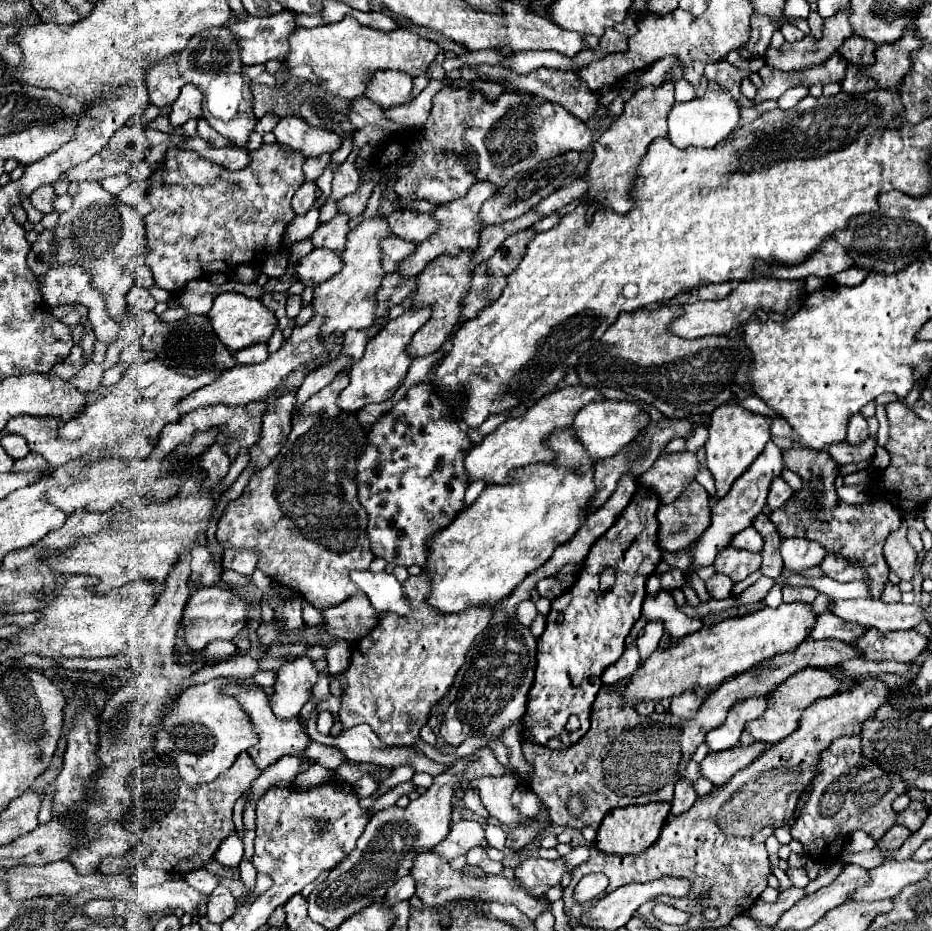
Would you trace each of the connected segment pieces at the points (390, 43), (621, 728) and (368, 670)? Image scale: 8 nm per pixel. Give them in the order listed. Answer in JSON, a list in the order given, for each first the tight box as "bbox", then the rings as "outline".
[{"bbox":[275,17,437,99],"outline":[[[345,17],[339,23],[329,23],[315,29],[297,29],[295,35],[291,35],[291,53],[287,55],[287,61],[283,61],[287,65],[287,73],[277,75],[275,79],[277,79],[277,85],[283,85],[283,81],[287,81],[289,77],[297,77],[299,81],[311,81],[311,83],[323,85],[323,89],[327,89],[329,93],[339,93],[339,97],[357,99],[365,93],[373,73],[397,69],[397,71],[411,73],[411,77],[417,77],[429,69],[433,61],[433,53],[437,51],[433,51],[433,45],[429,39],[423,39],[405,27],[387,33],[373,27],[363,27],[357,23],[357,19]]]},{"bbox":[521,637,861,829],"outline":[[[807,637],[807,641],[803,641],[803,645],[799,645],[791,653],[781,653],[781,657],[763,661],[761,665],[751,669],[751,673],[739,673],[739,677],[723,681],[723,685],[715,689],[703,703],[699,717],[693,719],[677,719],[671,713],[663,715],[653,713],[649,717],[641,717],[637,715],[633,705],[623,699],[627,691],[625,685],[619,687],[603,685],[591,709],[591,727],[577,743],[555,751],[545,745],[523,739],[521,743],[523,755],[527,763],[533,767],[525,787],[537,793],[537,797],[547,807],[551,823],[555,825],[563,825],[563,801],[569,795],[581,795],[589,803],[587,811],[581,817],[567,817],[565,823],[575,829],[583,827],[597,829],[605,813],[617,807],[645,805],[651,801],[671,801],[673,787],[685,775],[685,767],[693,751],[705,741],[705,735],[711,729],[723,725],[727,711],[733,703],[747,697],[767,695],[779,683],[783,683],[793,673],[805,667],[829,669],[857,657],[861,657],[861,651],[849,643],[843,643],[839,639],[815,641]]]},{"bbox":[339,571,493,747],"outline":[[[427,571],[409,577],[403,591],[411,601],[411,613],[407,617],[379,613],[377,629],[357,643],[349,669],[339,675],[347,685],[341,697],[341,727],[349,729],[367,723],[389,747],[405,747],[419,739],[419,729],[427,723],[431,705],[445,697],[455,673],[465,663],[469,647],[493,617],[493,607],[487,603],[481,607],[469,605],[461,613],[439,613],[427,603],[431,591]]]}]

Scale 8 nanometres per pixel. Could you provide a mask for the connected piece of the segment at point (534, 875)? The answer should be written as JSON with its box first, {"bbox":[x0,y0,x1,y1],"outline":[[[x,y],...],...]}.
{"bbox":[515,857,569,897],"outline":[[[559,857],[555,861],[529,859],[515,869],[515,877],[519,881],[523,881],[523,885],[527,885],[527,893],[537,897],[537,895],[545,895],[551,887],[559,885],[563,873],[567,873],[567,871],[569,869],[567,869],[563,857]]]}

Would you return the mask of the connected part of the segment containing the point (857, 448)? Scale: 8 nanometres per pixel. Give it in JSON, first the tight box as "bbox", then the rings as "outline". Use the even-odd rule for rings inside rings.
{"bbox":[827,437,877,465],"outline":[[[869,437],[863,441],[863,445],[847,445],[847,443],[837,443],[827,449],[827,453],[839,463],[839,465],[849,465],[849,463],[859,463],[859,461],[869,461],[875,455],[877,443]]]}

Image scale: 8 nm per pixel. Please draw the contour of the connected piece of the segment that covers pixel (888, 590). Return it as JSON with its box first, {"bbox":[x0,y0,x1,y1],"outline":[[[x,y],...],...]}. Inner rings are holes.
{"bbox":[881,581,901,603],"outline":[[[891,581],[885,583],[885,589],[881,593],[881,601],[883,603],[895,603],[895,601],[901,601],[901,591],[897,585],[893,585]]]}

